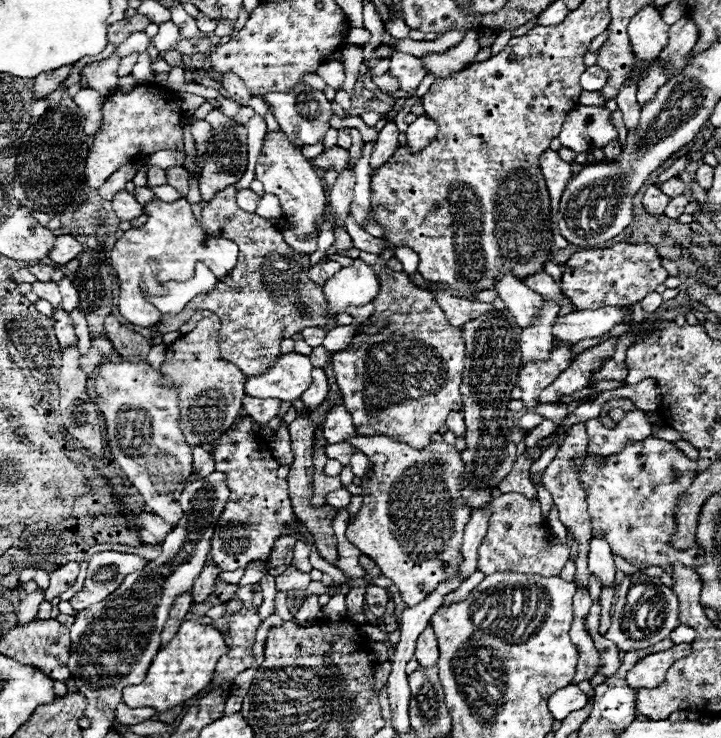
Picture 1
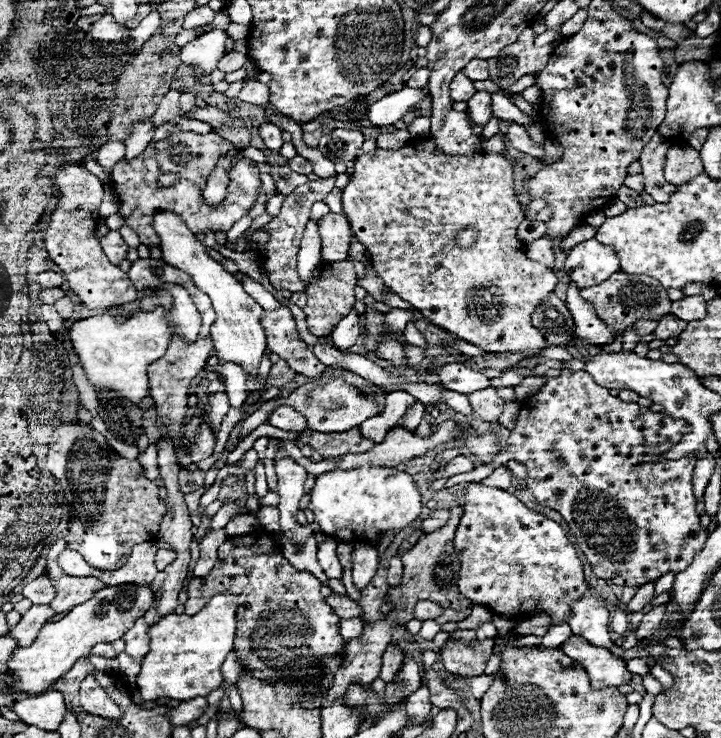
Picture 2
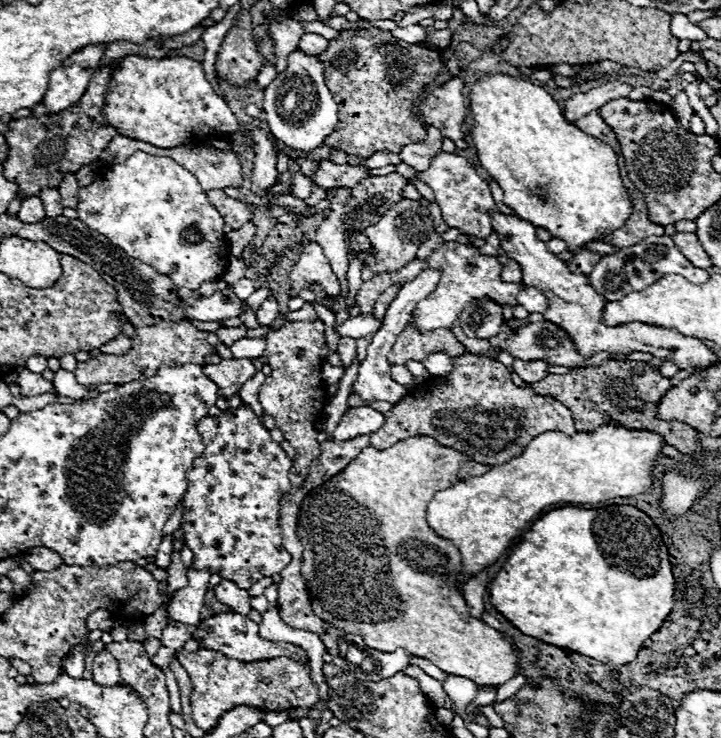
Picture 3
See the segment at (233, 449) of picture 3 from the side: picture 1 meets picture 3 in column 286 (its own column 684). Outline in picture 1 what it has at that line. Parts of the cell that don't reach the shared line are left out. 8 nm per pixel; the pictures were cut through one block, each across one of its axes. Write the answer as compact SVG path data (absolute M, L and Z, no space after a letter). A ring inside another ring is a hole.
M654 436L628 444L622 452L612 454L602 464L596 464L586 454L580 482L588 490L588 512L592 516L592 534L602 534L610 548L626 558L648 562L650 566L670 566L682 562L684 566L700 566L702 550L698 546L678 552L672 548L670 536L674 534L674 510L678 508L678 494L690 486L696 476L696 462L688 460L672 442L658 440ZM682 474L682 478L674 478Z

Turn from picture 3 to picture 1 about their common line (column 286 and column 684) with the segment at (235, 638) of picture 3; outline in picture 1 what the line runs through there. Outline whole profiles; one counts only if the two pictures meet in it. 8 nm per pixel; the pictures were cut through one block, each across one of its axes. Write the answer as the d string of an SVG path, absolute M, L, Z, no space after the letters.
M674 644L670 650L650 654L642 658L634 668L626 674L626 682L630 688L656 688L666 678L666 670L680 658L690 654L690 644Z

